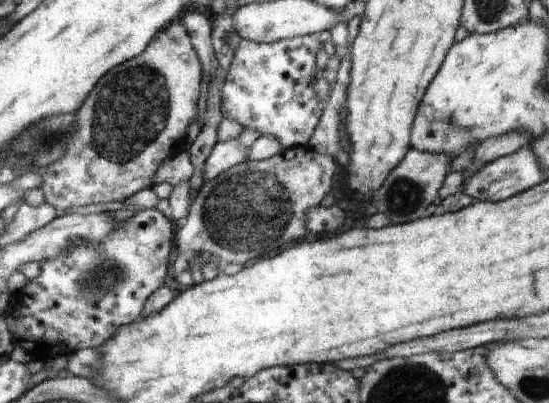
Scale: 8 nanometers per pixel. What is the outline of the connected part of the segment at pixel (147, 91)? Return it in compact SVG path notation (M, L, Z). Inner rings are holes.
M173 20L169 26L159 30L139 56L109 70L97 81L81 106L75 120L77 128L67 138L63 158L35 172L41 175L43 181L44 202L53 206L57 215L64 215L75 206L123 202L139 190L151 188L153 176L161 162L190 148L187 128L196 120L197 99L203 80L201 74L199 58L184 24L179 20Z

